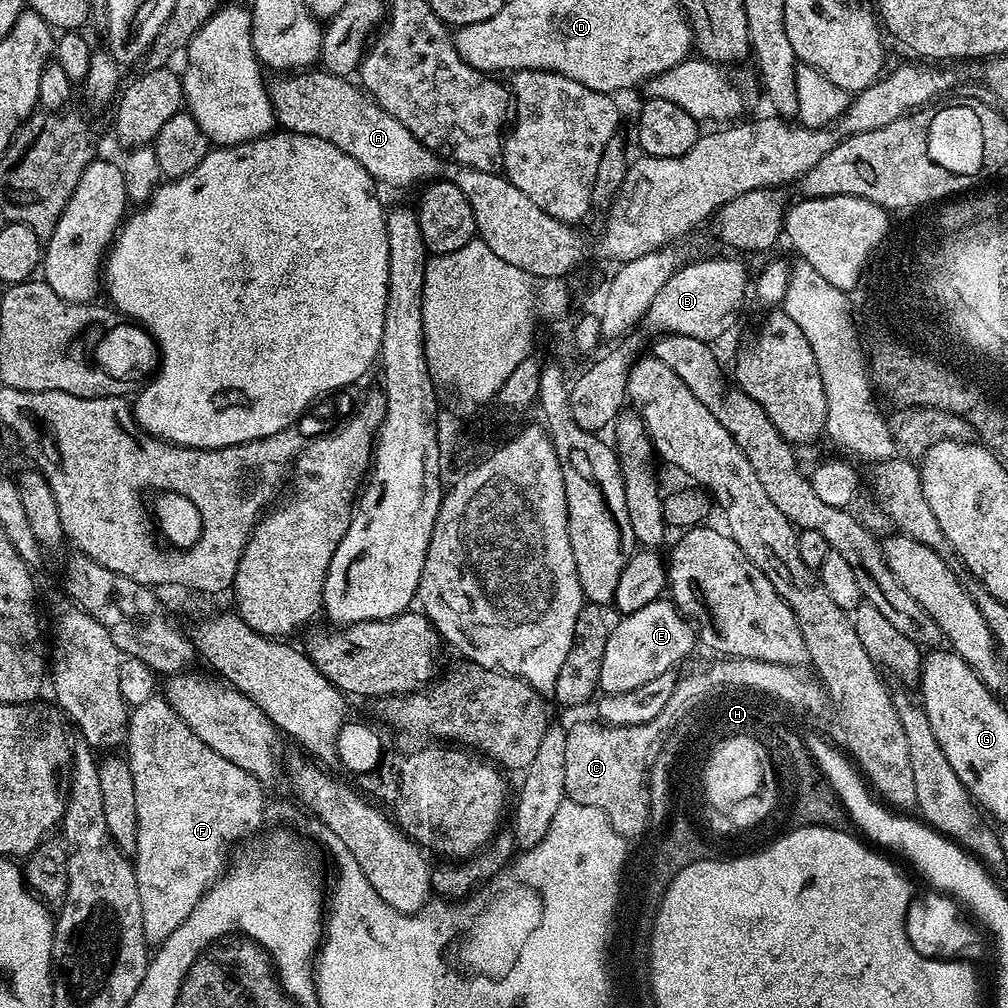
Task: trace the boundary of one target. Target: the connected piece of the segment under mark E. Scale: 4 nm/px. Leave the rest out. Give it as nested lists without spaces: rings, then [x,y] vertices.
[[[661,598],[650,602],[646,606],[642,606],[642,610],[634,610],[634,614],[629,616],[620,616],[619,619],[611,625],[610,631],[608,633],[608,641],[606,642],[606,654],[602,654],[602,674],[600,675],[600,687],[599,691],[604,694],[626,694],[626,690],[635,690],[636,687],[642,686],[645,682],[650,682],[650,678],[658,678],[658,674],[666,674],[677,666],[676,663],[679,660],[684,660],[692,652],[692,647],[697,647],[698,637],[694,631],[693,625],[689,623],[683,614],[677,610],[676,605],[672,603],[671,599]]]

